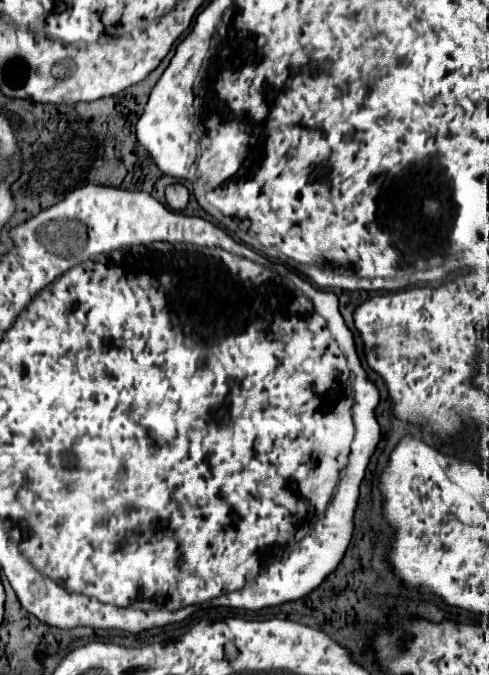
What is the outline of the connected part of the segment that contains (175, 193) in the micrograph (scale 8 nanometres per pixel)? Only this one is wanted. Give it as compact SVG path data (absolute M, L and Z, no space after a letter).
M170 185L166 189L166 201L176 211L186 209L186 205L188 205L188 189L184 185Z

